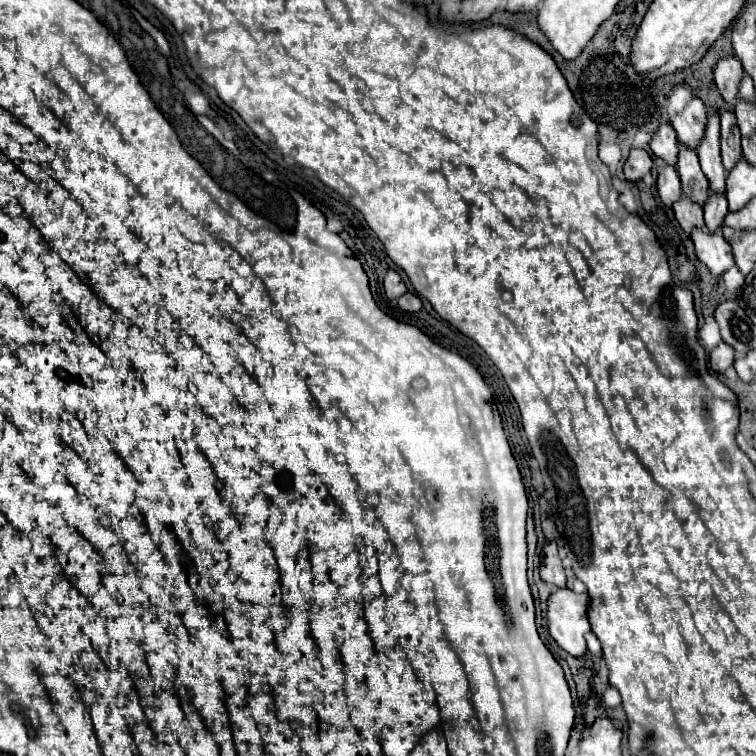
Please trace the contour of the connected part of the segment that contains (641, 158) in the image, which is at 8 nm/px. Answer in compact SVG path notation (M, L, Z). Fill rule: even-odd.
M630 150L630 158L624 164L624 176L630 182L642 180L652 170L652 158L646 150Z

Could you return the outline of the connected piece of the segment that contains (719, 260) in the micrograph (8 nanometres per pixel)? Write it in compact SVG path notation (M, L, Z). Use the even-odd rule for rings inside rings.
M692 228L692 242L696 246L696 256L702 264L710 268L714 276L724 274L730 266L734 266L732 248L728 248L728 242L722 236L722 228L716 232L708 232L708 228Z

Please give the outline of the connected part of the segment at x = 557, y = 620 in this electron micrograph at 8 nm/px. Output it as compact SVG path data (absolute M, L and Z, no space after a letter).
M568 588L556 590L548 600L548 632L572 656L586 654L586 634L590 632L588 606L590 596L586 592L576 594Z

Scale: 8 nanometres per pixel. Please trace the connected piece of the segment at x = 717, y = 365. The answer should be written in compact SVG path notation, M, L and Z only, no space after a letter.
M720 342L712 352L710 352L710 366L716 372L724 372L730 368L734 362L734 348L728 346L726 342Z

